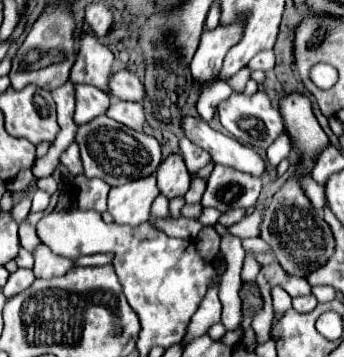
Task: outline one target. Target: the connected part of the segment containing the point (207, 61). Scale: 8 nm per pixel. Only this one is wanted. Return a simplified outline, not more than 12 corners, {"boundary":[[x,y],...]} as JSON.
{"boundary":[[243,17],[203,31],[189,63],[205,85],[243,35]]}

